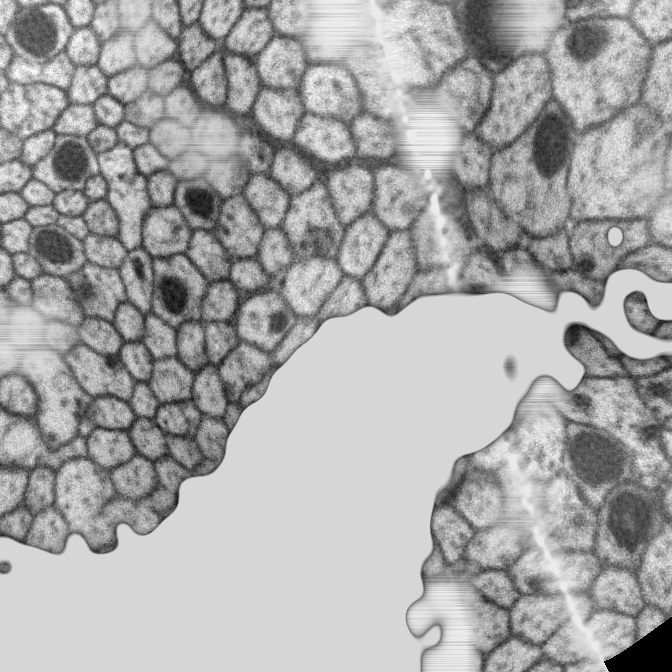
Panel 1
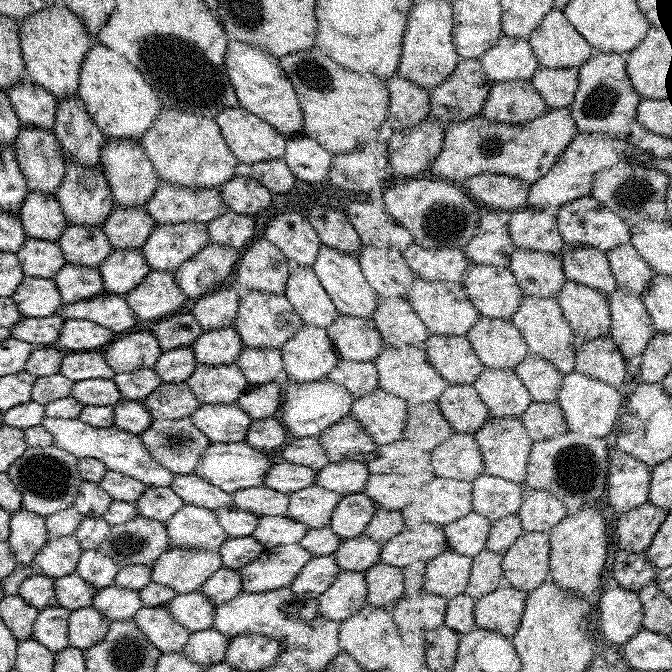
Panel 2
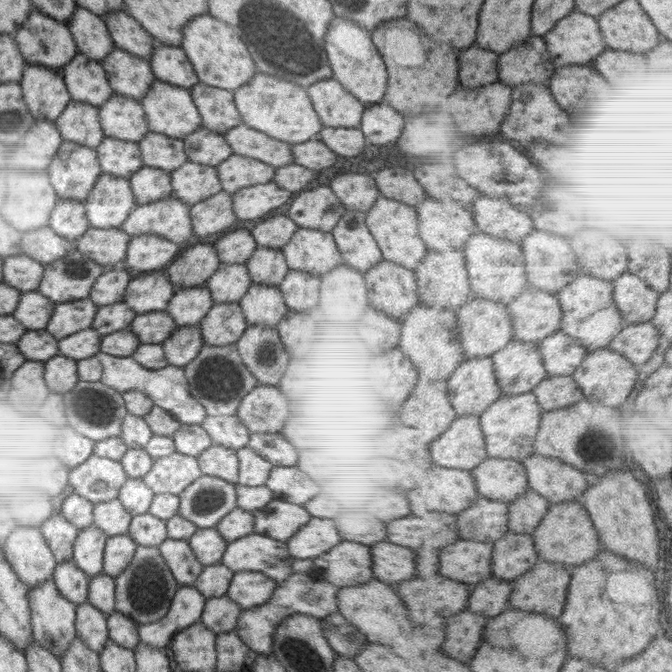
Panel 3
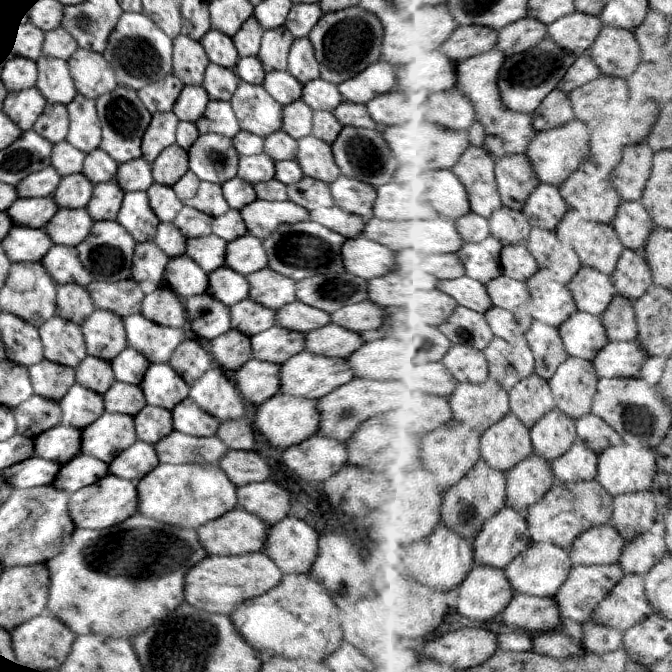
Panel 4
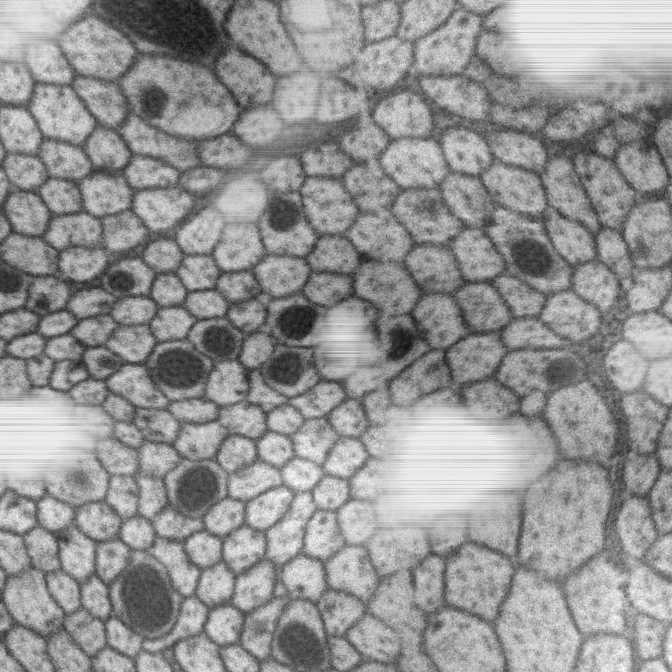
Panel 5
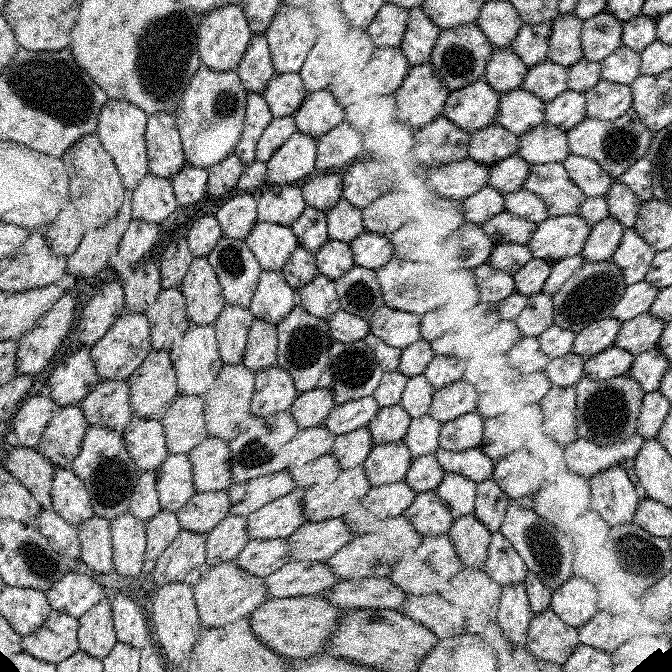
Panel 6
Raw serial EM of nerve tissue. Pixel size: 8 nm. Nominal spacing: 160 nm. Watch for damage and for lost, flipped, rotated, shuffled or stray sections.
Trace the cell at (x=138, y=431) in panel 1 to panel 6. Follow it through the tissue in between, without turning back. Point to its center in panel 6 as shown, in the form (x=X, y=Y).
(x=426, y=473)

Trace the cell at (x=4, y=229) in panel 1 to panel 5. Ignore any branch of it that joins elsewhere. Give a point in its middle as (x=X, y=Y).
(x=122, y=496)

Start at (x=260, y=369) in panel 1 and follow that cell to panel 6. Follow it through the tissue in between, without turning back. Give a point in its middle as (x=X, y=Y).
(x=311, y=409)

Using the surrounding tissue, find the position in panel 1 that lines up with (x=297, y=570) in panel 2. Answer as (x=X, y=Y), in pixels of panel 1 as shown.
(x=115, y=390)

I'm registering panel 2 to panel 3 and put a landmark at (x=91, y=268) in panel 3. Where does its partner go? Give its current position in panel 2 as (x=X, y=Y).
(x=25, y=343)

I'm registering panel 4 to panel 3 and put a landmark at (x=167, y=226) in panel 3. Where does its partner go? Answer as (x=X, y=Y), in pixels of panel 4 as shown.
(x=166, y=332)

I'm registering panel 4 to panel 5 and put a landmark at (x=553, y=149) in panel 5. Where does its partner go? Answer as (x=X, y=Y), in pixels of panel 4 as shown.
(x=556, y=631)

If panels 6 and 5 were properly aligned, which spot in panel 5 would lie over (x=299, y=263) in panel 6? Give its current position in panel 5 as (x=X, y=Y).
(x=229, y=274)

